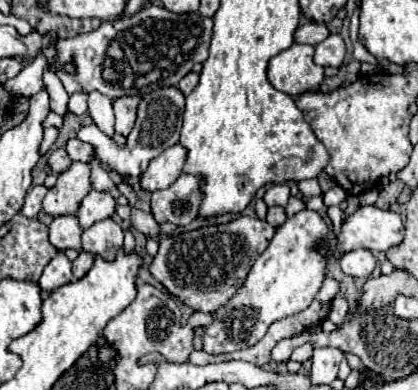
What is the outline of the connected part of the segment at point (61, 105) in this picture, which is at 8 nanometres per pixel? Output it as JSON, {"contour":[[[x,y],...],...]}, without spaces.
{"contour":[[[50,65],[44,69],[44,87],[46,87],[48,95],[50,95],[50,109],[54,113],[58,113],[58,115],[65,115],[66,111],[68,111],[66,109],[66,105],[68,105],[68,93],[64,91],[58,75],[52,71]]]}

